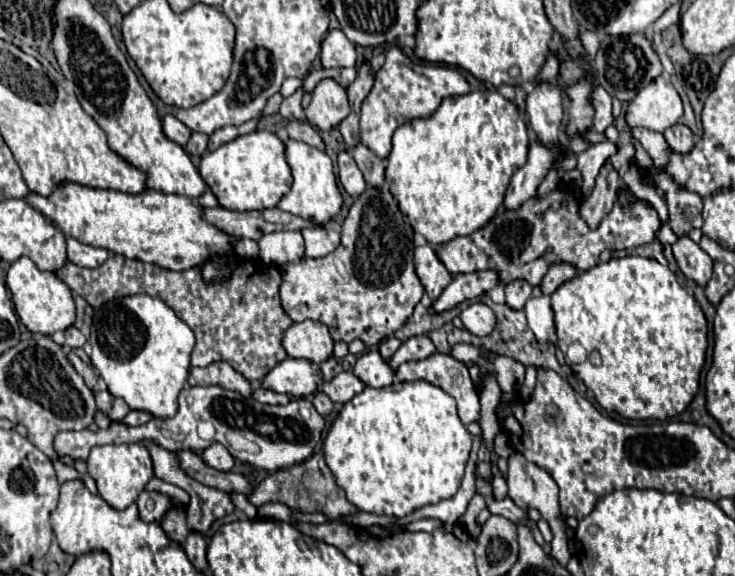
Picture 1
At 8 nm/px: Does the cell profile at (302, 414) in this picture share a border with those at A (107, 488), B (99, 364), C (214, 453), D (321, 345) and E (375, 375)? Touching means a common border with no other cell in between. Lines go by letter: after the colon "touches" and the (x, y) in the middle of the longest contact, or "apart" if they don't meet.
A: touches (111, 443)
B: touches (176, 406)
C: touches (224, 447)
D: apart
E: apart

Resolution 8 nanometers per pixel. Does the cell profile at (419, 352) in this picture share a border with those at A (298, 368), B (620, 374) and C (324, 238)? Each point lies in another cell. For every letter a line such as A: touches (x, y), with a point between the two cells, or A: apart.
A: apart
B: apart
C: apart

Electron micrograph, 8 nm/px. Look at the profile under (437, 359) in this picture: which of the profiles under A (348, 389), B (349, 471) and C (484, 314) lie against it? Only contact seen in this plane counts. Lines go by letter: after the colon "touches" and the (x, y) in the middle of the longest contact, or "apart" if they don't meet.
A: apart
B: touches (443, 390)
C: apart

